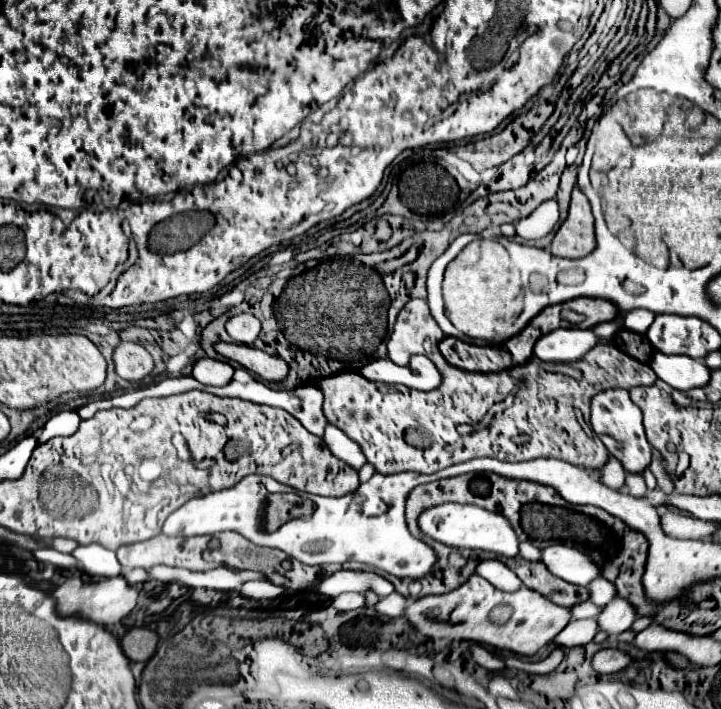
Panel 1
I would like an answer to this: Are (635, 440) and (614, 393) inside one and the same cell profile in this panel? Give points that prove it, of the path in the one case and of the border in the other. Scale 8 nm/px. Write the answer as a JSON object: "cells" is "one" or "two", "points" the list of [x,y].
{"cells":"one","points":[[632,440],[627,406]]}

